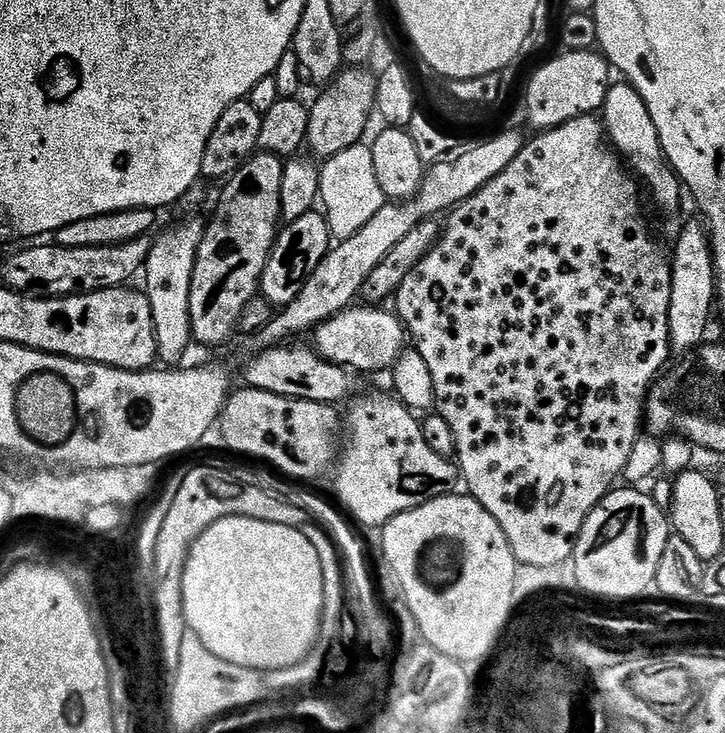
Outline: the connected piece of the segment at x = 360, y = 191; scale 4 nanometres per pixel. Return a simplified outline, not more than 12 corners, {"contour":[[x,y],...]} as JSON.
{"contour":[[364,142],[323,161],[320,200],[335,241],[387,203]]}

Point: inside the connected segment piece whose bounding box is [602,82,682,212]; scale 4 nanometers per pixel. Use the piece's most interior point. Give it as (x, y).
(627, 124)

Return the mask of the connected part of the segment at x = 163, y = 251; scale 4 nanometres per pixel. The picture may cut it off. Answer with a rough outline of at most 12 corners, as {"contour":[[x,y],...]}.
{"contour":[[205,221],[151,241],[142,288],[157,359],[183,365],[192,344],[190,282]]}

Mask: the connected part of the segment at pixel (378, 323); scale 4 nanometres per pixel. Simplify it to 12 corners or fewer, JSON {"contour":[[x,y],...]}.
{"contour":[[353,306],[310,333],[332,364],[387,373],[406,351],[384,306]]}

